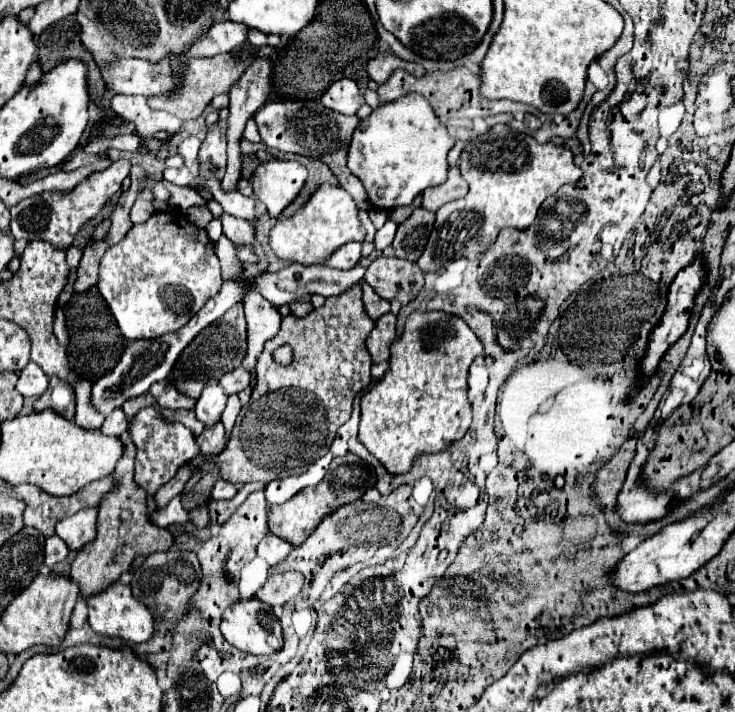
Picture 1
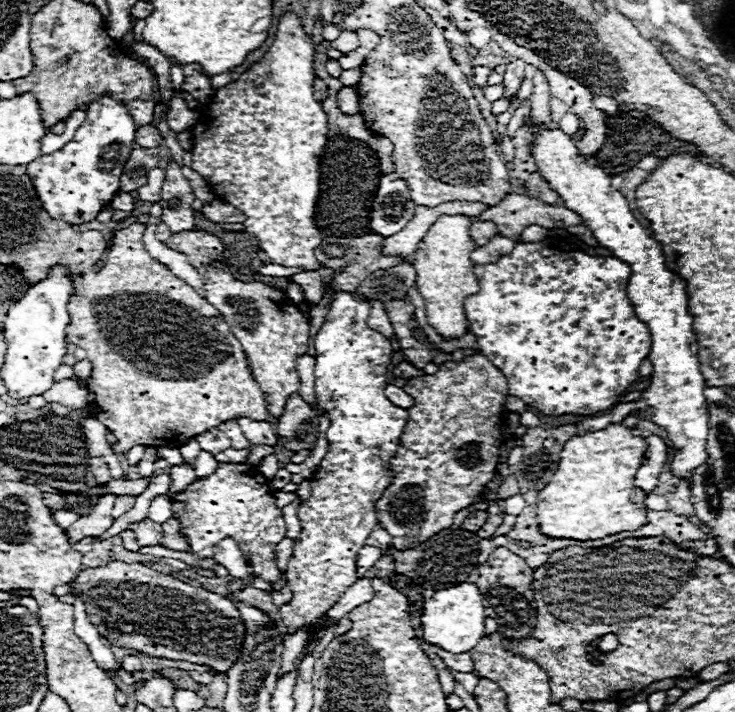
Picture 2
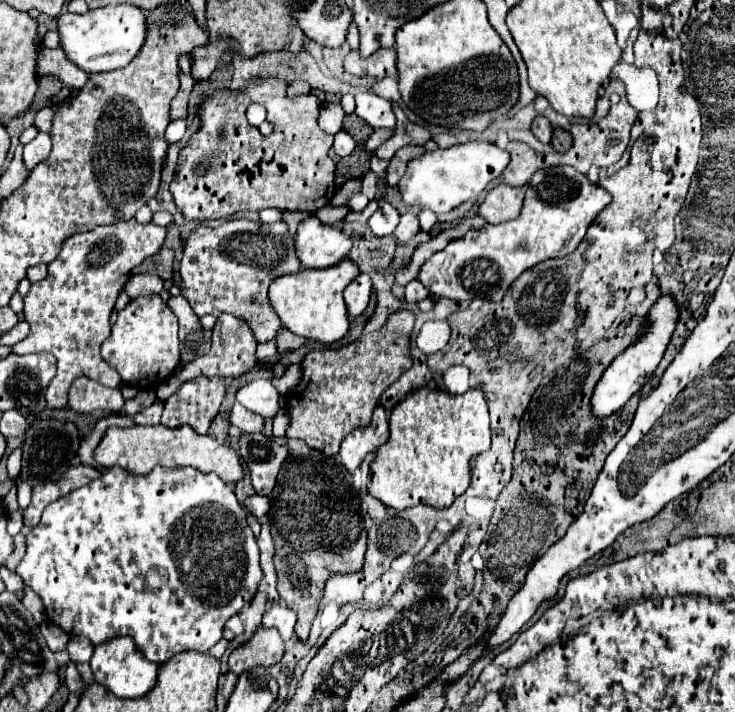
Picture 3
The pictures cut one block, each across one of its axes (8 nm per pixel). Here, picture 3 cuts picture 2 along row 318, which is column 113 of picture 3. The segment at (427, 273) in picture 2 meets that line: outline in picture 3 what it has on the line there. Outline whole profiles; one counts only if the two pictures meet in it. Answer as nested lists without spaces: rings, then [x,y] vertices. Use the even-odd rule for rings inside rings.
[[[162,424],[158,426],[132,426],[132,428],[108,428],[104,440],[94,452],[94,458],[98,464],[110,468],[120,466],[126,470],[132,470],[136,474],[152,472],[154,466],[162,468],[178,468],[178,466],[192,466],[202,472],[216,472],[226,482],[240,482],[244,478],[244,470],[240,464],[240,458],[234,448],[218,444],[214,436],[198,434],[190,426],[180,428],[166,428]]]

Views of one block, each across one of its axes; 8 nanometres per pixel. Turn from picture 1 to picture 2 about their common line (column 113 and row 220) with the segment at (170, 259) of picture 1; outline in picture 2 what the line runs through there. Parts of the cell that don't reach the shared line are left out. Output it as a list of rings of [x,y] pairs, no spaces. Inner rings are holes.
[[[286,14],[280,18],[278,28],[276,28],[276,36],[272,46],[268,48],[266,56],[262,62],[254,64],[252,68],[248,68],[244,74],[240,74],[240,78],[236,82],[230,82],[228,86],[220,88],[212,100],[212,104],[206,106],[206,110],[202,110],[202,118],[200,122],[194,126],[192,130],[192,168],[208,182],[208,186],[214,190],[214,194],[236,206],[240,212],[244,212],[248,216],[248,220],[244,222],[246,232],[254,234],[256,238],[260,238],[260,248],[268,254],[272,264],[282,264],[282,266],[304,266],[310,270],[318,270],[320,262],[314,258],[314,248],[322,242],[322,232],[314,226],[314,210],[316,210],[316,200],[320,194],[320,154],[328,142],[328,128],[326,128],[326,114],[322,110],[322,106],[314,100],[312,96],[312,80],[314,80],[314,68],[312,68],[312,42],[310,38],[304,34],[304,28],[300,24],[300,20],[294,14]]]

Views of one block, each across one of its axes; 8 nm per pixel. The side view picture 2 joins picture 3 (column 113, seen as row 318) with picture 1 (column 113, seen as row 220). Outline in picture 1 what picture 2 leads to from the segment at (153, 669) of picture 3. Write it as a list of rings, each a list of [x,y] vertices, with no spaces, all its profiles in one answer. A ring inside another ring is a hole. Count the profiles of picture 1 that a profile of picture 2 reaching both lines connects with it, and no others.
[[[120,582],[112,584],[106,592],[92,596],[88,600],[88,622],[90,622],[90,626],[96,634],[120,638],[120,640],[126,640],[126,642],[132,642],[132,644],[148,642],[154,636],[152,612],[148,608],[144,608],[142,604],[138,604],[138,600],[134,600],[130,588],[120,584]]]

